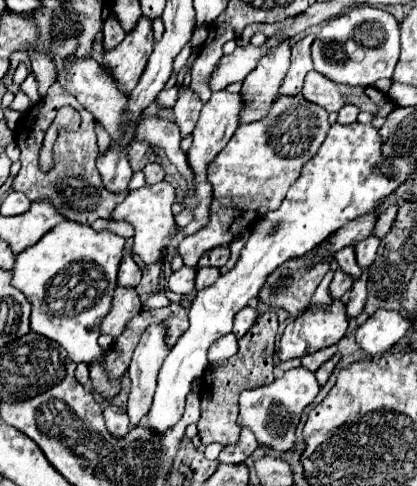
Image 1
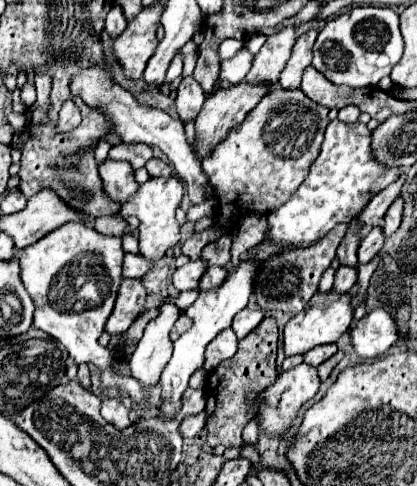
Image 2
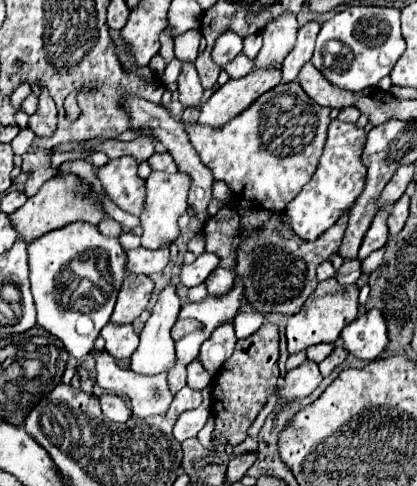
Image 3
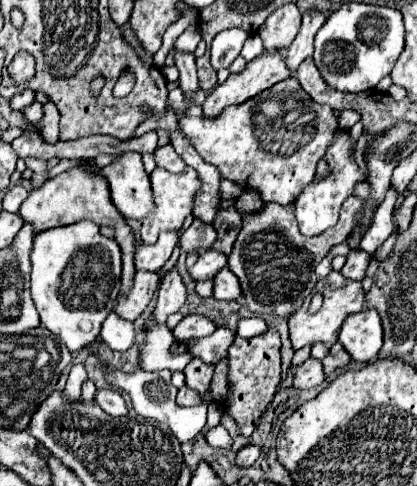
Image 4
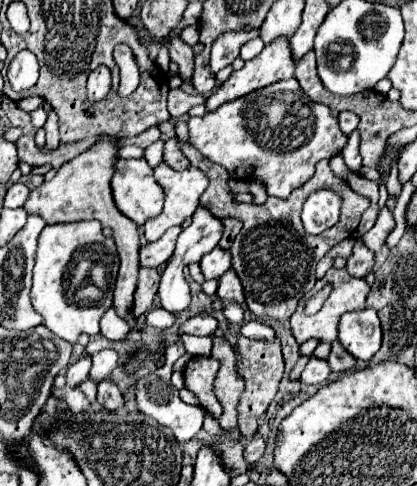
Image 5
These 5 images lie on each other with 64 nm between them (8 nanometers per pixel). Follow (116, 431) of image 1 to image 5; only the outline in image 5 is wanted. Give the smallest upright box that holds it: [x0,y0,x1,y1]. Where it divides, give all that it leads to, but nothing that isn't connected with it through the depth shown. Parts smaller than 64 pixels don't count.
[96,380,124,412]

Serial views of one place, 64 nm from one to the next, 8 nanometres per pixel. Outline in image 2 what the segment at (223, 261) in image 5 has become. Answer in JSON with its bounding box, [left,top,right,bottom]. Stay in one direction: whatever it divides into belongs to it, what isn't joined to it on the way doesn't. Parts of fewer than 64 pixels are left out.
[172,260,206,292]

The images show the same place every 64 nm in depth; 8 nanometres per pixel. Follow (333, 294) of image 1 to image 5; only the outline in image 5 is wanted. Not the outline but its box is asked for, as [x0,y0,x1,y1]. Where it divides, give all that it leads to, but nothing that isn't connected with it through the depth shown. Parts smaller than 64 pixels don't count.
[346,240,374,278]

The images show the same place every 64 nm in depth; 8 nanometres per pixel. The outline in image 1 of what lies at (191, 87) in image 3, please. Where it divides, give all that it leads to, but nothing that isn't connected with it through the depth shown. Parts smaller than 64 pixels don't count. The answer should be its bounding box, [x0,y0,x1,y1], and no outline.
[174,88,202,138]

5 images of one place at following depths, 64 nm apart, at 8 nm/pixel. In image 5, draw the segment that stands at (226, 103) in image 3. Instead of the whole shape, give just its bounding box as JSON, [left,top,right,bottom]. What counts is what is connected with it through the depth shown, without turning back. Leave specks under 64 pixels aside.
[206,38,296,112]

